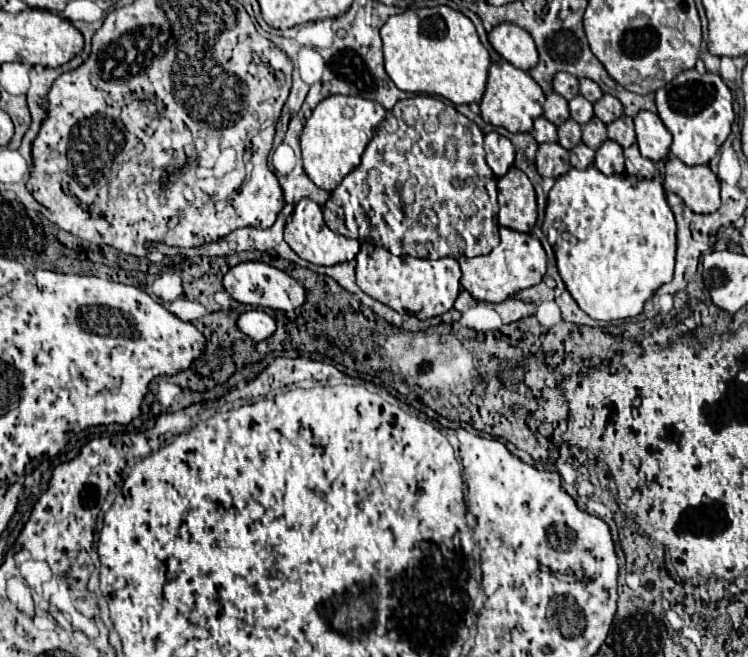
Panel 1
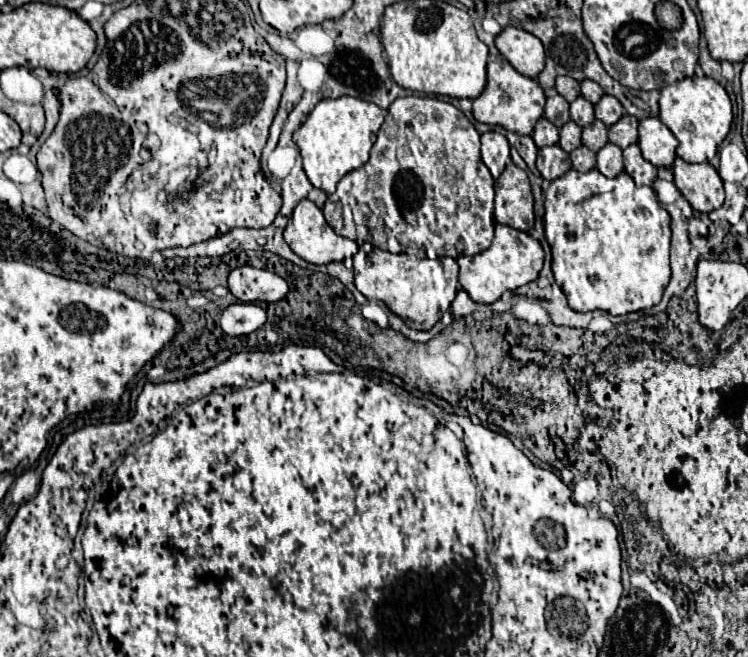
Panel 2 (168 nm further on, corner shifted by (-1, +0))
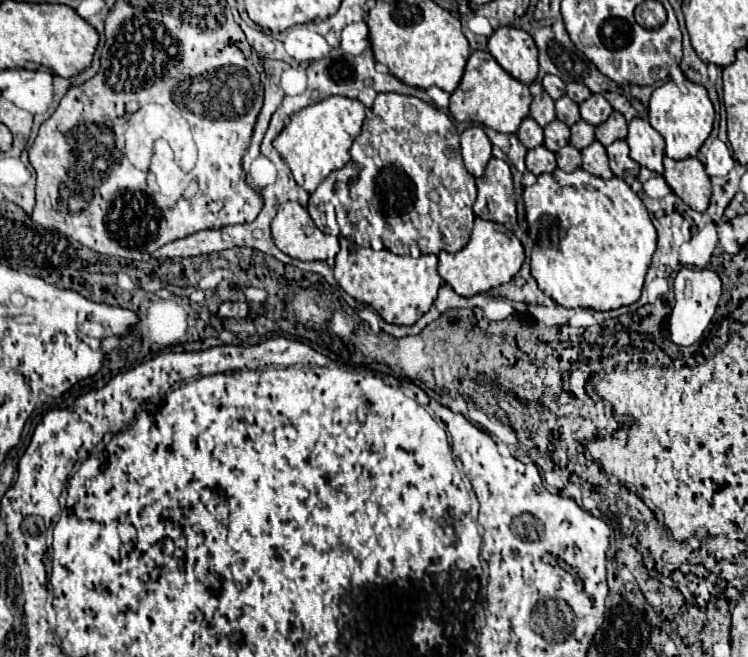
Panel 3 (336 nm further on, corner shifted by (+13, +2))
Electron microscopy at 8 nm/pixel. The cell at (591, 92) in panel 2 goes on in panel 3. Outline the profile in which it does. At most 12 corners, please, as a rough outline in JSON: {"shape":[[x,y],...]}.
{"shape":[[580,82],[566,84],[566,94],[582,104],[590,90]]}

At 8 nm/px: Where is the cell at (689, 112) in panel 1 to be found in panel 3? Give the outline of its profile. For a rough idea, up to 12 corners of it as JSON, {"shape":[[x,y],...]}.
{"shape":[[668,80],[648,116],[672,160],[694,158],[714,124],[704,86]]}

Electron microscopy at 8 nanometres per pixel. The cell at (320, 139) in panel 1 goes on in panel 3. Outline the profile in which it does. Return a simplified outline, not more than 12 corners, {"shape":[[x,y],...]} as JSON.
{"shape":[[330,96],[274,140],[308,192],[350,162],[364,104]]}

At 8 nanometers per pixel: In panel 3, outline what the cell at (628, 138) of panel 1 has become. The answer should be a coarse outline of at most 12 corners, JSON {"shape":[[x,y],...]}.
{"shape":[[612,112],[596,126],[596,140],[610,146],[628,134],[628,122],[620,112]]}

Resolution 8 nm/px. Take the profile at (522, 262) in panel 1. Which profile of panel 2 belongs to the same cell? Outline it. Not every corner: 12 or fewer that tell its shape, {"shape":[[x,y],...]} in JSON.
{"shape":[[496,224],[488,250],[458,256],[474,302],[538,278],[544,250],[530,234]]}

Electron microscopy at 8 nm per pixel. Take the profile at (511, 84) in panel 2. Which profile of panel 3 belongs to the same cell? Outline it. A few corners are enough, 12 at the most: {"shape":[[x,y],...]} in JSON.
{"shape":[[474,50],[450,112],[516,134],[532,96]]}

